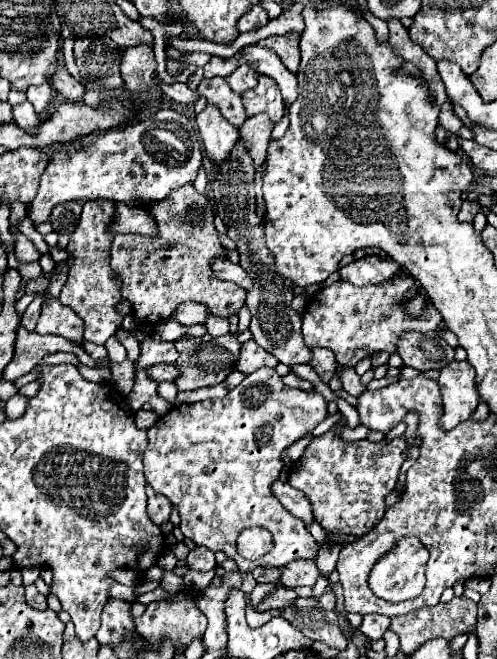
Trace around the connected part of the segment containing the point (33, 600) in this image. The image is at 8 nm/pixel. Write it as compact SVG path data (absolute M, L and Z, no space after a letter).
M28 585L28 587L26 587L26 603L28 603L32 609L46 609L46 597L40 595L34 585Z

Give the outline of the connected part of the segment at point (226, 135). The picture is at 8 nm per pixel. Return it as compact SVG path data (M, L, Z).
M208 105L200 115L196 115L196 123L208 159L212 161L212 165L220 167L224 161L228 161L230 151L238 143L234 125L228 119L224 119L218 107L214 105Z

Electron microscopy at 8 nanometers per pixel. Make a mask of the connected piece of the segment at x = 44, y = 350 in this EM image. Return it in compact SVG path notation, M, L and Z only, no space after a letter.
M18 327L16 331L16 351L12 361L4 369L4 379L14 381L26 373L30 373L46 355L56 351L74 353L86 367L98 369L96 359L92 359L78 343L62 337L62 335L38 335L36 331L28 331L26 327Z

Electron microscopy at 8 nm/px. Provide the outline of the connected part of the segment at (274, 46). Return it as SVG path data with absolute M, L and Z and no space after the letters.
M298 33L274 35L274 37L258 41L258 45L272 49L292 73L296 73L298 67L300 67L300 47L298 47L298 43L300 43L300 35Z

